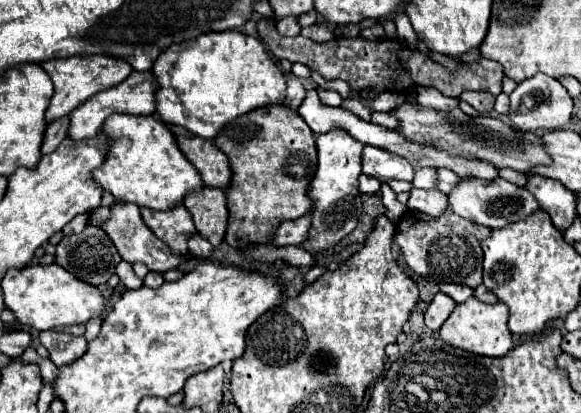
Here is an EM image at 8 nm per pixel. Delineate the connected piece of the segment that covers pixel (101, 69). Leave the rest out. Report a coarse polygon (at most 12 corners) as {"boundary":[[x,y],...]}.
{"boundary":[[106,55],[42,63],[54,83],[48,123],[120,85],[130,63]]}

